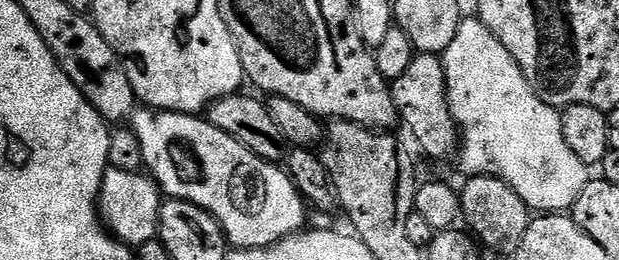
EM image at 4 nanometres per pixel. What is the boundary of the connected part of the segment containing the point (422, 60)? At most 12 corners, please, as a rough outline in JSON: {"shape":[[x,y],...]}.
{"shape":[[417,53],[391,83],[401,123],[428,158],[457,153],[437,55]]}

